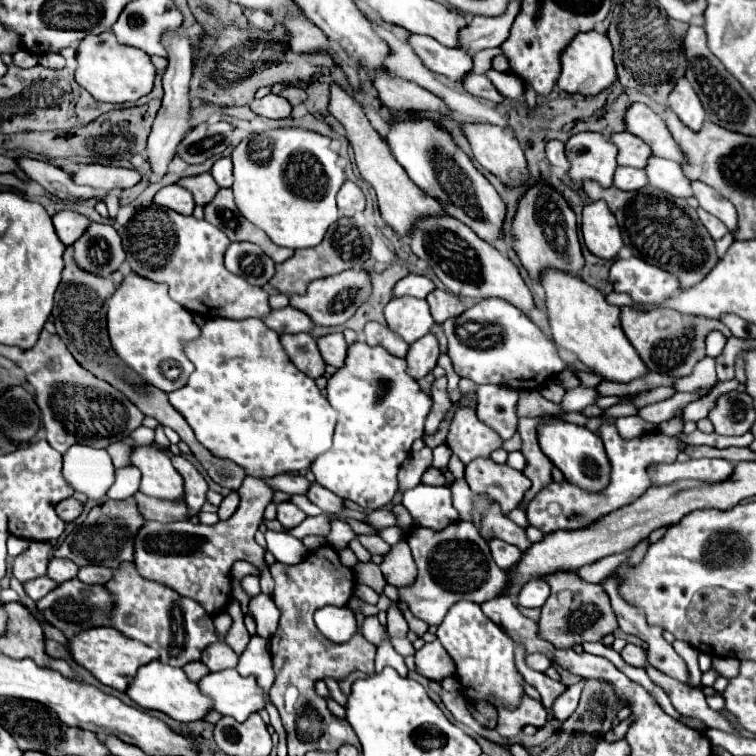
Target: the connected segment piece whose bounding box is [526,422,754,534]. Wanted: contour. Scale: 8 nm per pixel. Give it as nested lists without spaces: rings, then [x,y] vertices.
[[[604,422],[600,426],[598,436],[602,438],[604,446],[606,446],[606,456],[610,458],[610,482],[608,488],[604,488],[604,492],[584,492],[582,488],[576,488],[574,484],[570,484],[568,480],[562,482],[550,482],[548,486],[544,486],[528,504],[526,508],[526,516],[530,520],[532,526],[536,526],[538,530],[542,530],[544,534],[548,532],[556,532],[556,530],[574,530],[574,528],[588,528],[588,524],[594,524],[596,520],[600,520],[600,516],[606,516],[622,506],[632,504],[636,498],[640,498],[650,486],[652,486],[652,478],[648,476],[648,466],[656,466],[662,462],[674,462],[676,456],[686,448],[686,446],[716,446],[716,448],[728,448],[728,446],[750,446],[750,442],[754,440],[754,436],[748,432],[744,436],[720,436],[720,434],[704,434],[700,430],[694,430],[692,434],[676,434],[676,436],[666,436],[660,430],[652,430],[646,432],[638,438],[630,438],[624,440],[618,434],[618,428],[614,424]]]

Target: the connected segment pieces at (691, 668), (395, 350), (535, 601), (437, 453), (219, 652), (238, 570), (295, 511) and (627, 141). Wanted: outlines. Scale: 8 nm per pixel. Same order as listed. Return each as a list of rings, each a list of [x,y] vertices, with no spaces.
[[[676,640],[674,644],[674,650],[676,654],[686,662],[686,668],[688,668],[688,676],[692,676],[692,688],[700,688],[700,678],[702,678],[702,672],[698,668],[698,650],[692,648],[688,642],[682,642],[682,640]]]
[[[368,322],[364,328],[364,340],[370,346],[384,346],[390,354],[404,358],[408,352],[408,342],[400,340],[400,336],[396,336],[388,326],[382,326],[378,322]]]
[[[526,582],[514,600],[522,608],[542,608],[548,596],[550,588],[546,582]]]
[[[446,444],[434,448],[434,462],[432,462],[432,466],[434,468],[446,468],[448,466],[448,460],[450,460],[450,454],[452,452],[450,452],[450,448]]]
[[[216,642],[212,646],[208,646],[202,654],[202,662],[212,670],[212,672],[220,672],[226,668],[236,668],[238,664],[238,656],[234,654],[234,650],[230,646],[226,646],[224,642]]]
[[[236,562],[236,564],[232,566],[232,574],[234,574],[234,578],[242,580],[242,578],[248,576],[248,574],[260,576],[260,570],[258,570],[254,564],[248,564],[248,562]]]
[[[282,502],[276,508],[278,508],[278,522],[288,530],[296,528],[306,518],[306,514],[300,508],[296,508],[292,502]]]
[[[630,132],[612,134],[610,140],[618,146],[618,166],[632,166],[632,168],[646,168],[648,156],[652,156],[650,146]]]

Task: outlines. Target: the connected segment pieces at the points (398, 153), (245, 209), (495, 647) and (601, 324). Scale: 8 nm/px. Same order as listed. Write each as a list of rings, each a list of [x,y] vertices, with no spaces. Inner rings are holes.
[[[402,120],[390,122],[386,134],[388,148],[408,176],[432,198],[436,198],[444,212],[470,226],[482,240],[492,242],[500,236],[506,206],[494,186],[474,168],[472,160],[454,144],[450,132],[440,128],[434,120]]]
[[[300,128],[276,130],[270,138],[242,140],[232,150],[232,164],[232,190],[240,214],[264,230],[274,244],[294,250],[318,246],[326,230],[340,218],[336,194],[346,174],[340,156],[330,148],[330,138]],[[254,158],[266,158],[266,162]]]
[[[456,602],[448,610],[444,622],[438,626],[436,636],[456,664],[454,676],[460,682],[460,690],[466,700],[470,700],[472,704],[486,702],[494,708],[502,706],[508,710],[520,706],[526,690],[524,678],[514,664],[514,642],[502,628],[498,628],[490,618],[484,616],[478,604]]]
[[[548,268],[542,272],[546,290],[546,310],[552,338],[558,346],[572,350],[588,368],[602,374],[606,380],[630,382],[648,372],[638,352],[632,348],[620,326],[620,310],[606,302],[606,296],[586,284],[578,274]]]

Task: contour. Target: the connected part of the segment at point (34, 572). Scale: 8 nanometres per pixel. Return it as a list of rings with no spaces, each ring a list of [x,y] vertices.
[[[30,542],[30,548],[14,558],[14,578],[22,584],[46,574],[52,546],[48,542]]]

